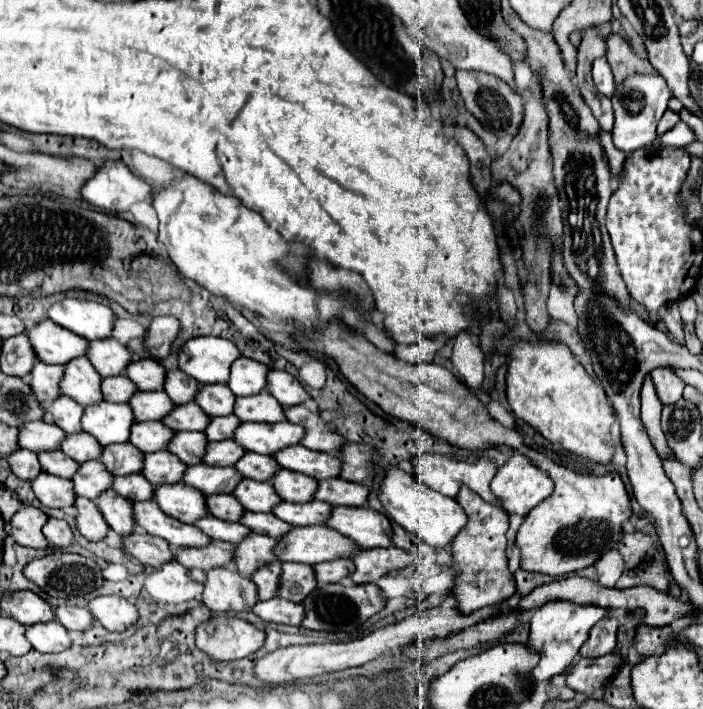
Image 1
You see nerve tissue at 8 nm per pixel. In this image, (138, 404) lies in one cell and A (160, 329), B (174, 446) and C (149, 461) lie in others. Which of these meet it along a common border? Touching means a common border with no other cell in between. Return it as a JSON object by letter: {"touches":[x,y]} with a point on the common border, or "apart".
{"A":"apart","B":"apart","C":"apart"}

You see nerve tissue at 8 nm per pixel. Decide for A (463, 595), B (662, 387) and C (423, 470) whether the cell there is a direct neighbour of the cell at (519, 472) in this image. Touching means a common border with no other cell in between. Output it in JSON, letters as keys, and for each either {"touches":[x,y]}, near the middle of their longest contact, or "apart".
{"A":{"touches":[503,508]},"B":"apart","C":{"touches":[490,486]}}

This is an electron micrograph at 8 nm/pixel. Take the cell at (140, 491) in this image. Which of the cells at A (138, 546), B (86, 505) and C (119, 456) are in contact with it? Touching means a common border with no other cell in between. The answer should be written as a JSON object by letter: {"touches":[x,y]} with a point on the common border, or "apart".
{"A":"apart","B":"apart","C":{"touches":[127,473]}}

